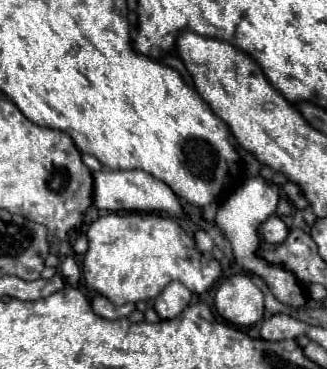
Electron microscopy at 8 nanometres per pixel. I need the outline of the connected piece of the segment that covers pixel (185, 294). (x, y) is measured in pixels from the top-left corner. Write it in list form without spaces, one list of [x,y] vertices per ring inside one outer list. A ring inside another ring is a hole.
[[[171,282],[157,298],[155,298],[155,312],[159,314],[161,320],[171,320],[179,312],[183,312],[189,302],[193,300],[193,294],[181,284],[181,282]]]

